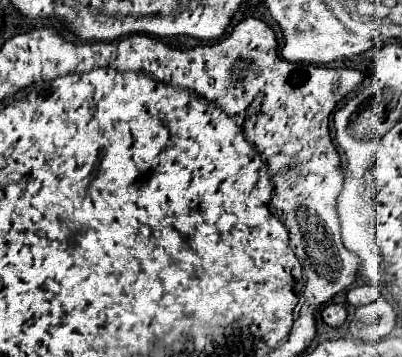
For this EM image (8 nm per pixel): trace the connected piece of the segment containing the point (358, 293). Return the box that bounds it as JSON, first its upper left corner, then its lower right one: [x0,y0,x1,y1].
[347,285,381,303]

